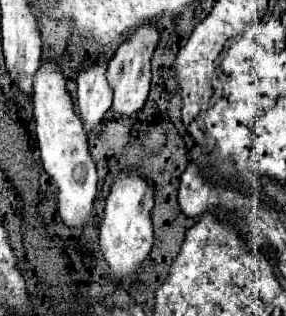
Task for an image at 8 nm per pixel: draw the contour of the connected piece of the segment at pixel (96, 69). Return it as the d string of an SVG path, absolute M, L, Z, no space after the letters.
M95 63L85 67L77 77L77 107L85 131L95 131L111 107L113 97L105 69L107 63Z

